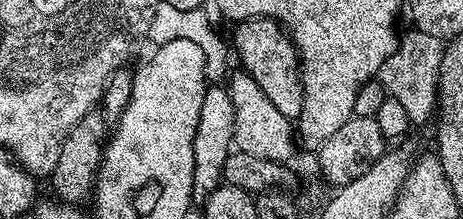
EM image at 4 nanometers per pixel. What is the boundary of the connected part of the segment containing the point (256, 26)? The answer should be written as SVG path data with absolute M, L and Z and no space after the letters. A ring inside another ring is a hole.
M253 17L250 21L241 21L235 26L236 34L230 37L234 53L240 56L239 68L249 73L262 87L266 99L282 111L282 115L293 119L299 118L302 111L302 79L300 78L300 57L291 37L284 28L268 17ZM236 44L236 49L235 45Z

